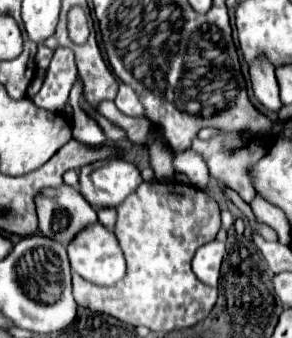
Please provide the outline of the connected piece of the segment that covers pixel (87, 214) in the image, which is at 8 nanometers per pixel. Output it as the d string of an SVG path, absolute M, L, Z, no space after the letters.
M68 185L44 189L36 197L40 233L68 245L82 229L98 221L96 209L88 205L80 191Z

